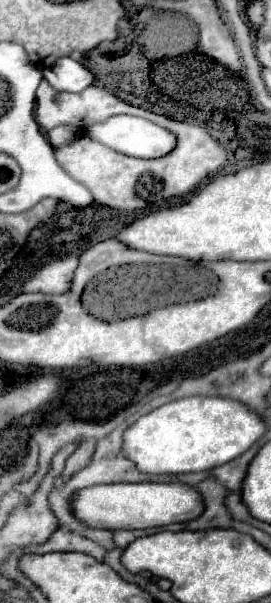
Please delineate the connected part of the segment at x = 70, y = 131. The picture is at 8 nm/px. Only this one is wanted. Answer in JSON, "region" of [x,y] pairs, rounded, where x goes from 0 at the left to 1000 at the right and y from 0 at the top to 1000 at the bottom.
{"region":[[[214,209],[214,212],[199,212],[199,216],[185,216],[177,219],[177,226],[185,226],[185,235],[199,239],[199,242],[221,242],[221,239],[244,239],[244,235],[258,235],[258,232],[280,232],[288,226],[295,226],[295,212],[266,212],[266,209]]]}

